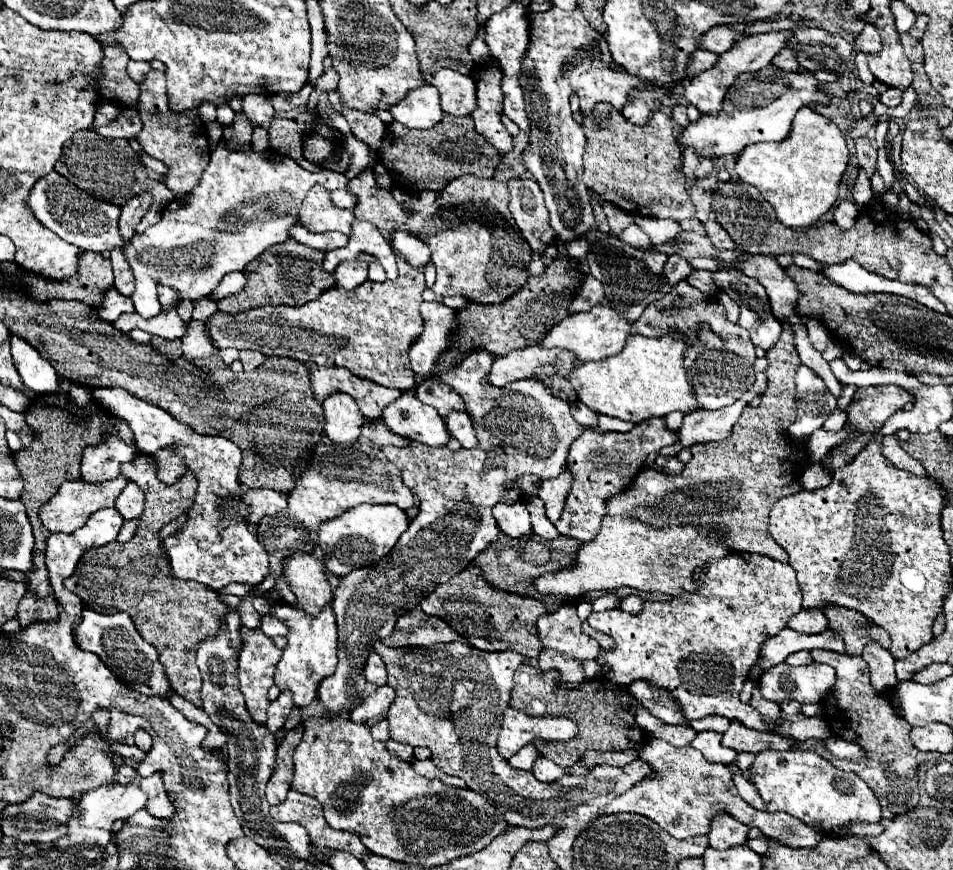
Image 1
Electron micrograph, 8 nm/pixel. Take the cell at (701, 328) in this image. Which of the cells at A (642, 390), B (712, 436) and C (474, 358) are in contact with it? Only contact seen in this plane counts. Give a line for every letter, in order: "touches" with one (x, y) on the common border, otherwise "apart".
A: touches (686, 371)
B: touches (716, 408)
C: apart

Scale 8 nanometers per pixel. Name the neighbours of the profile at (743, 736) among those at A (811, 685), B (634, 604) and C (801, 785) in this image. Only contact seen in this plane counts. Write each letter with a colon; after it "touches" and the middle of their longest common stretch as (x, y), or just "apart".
A: apart
B: apart
C: touches (773, 750)

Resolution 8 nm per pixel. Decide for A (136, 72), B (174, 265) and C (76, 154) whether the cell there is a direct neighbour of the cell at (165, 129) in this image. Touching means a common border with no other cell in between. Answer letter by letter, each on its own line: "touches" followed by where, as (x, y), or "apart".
A: touches (146, 76)
B: touches (199, 179)
C: touches (169, 189)

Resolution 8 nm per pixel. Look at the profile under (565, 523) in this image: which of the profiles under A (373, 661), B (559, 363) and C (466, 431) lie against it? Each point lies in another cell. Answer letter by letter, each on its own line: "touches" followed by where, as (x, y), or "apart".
A: apart
B: apart
C: apart

